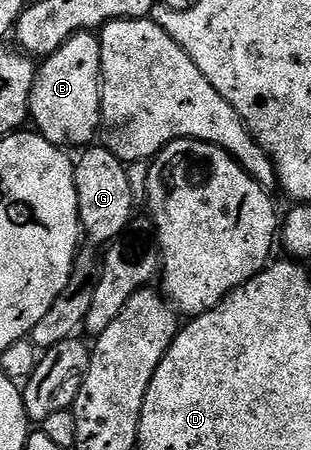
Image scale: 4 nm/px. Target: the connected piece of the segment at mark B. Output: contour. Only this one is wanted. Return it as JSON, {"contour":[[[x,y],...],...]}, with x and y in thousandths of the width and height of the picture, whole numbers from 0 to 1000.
{"contour":[[[309,71],[244,73],[190,113],[141,129],[116,156],[93,256],[116,293],[170,322],[273,327],[315,302],[325,282],[325,87]]]}

